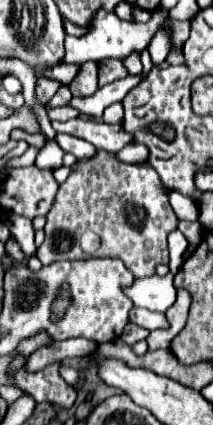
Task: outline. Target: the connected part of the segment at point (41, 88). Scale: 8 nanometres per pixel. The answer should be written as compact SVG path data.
M39 78L35 84L35 96L37 96L37 100L43 104L43 106L47 106L49 104L49 100L55 96L55 92L59 90L59 82L53 82L53 80L47 80L47 78Z

